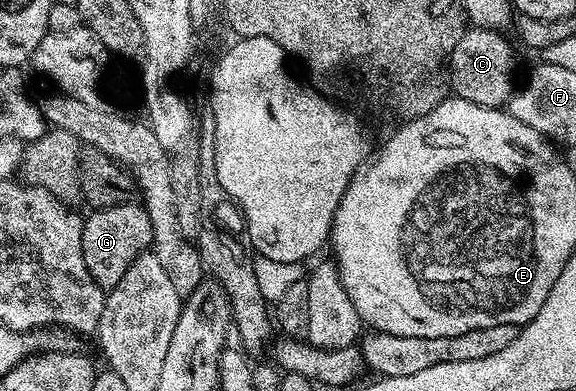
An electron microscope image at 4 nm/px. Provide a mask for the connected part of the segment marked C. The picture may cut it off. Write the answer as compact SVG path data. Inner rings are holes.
M465 29L450 59L450 86L456 89L455 97L493 108L503 107L512 97L512 46L504 36L498 30Z

